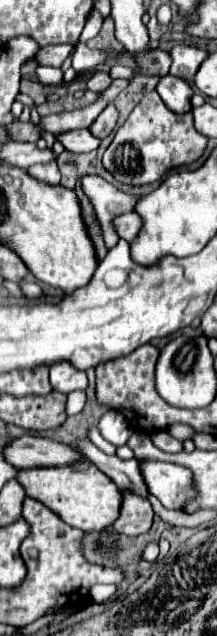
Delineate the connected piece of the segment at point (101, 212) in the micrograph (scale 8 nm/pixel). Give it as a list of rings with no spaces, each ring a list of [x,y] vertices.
[[[94,174],[82,178],[82,188],[88,194],[90,202],[94,204],[94,208],[96,208],[96,214],[98,214],[100,224],[102,224],[102,230],[104,230],[106,246],[112,248],[118,242],[118,234],[114,232],[116,230],[114,220],[120,214],[132,212],[134,206],[140,202],[140,196],[122,192],[114,184],[106,182],[104,178],[94,176]]]

